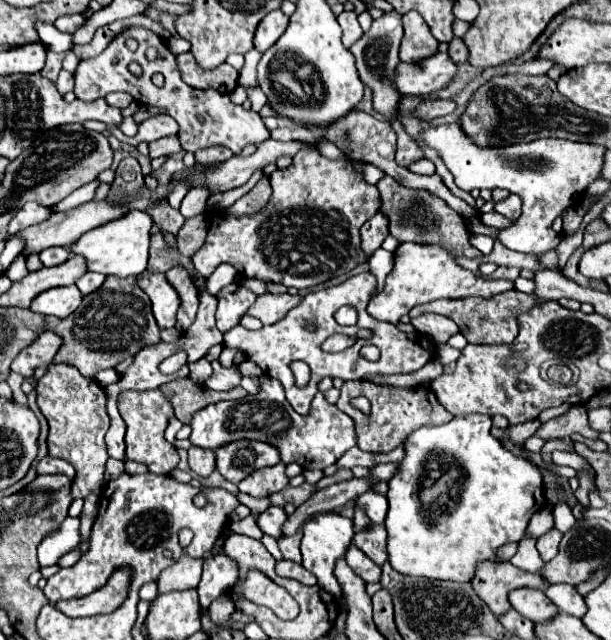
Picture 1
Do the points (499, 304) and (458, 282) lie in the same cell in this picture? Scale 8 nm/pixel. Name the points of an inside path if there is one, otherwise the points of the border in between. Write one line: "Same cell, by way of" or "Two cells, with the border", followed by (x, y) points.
Two cells, with the border (408, 315), (414, 307), (437, 301), (438, 299), (465, 299), (466, 297), (473, 296), (490, 298), (514, 288)

